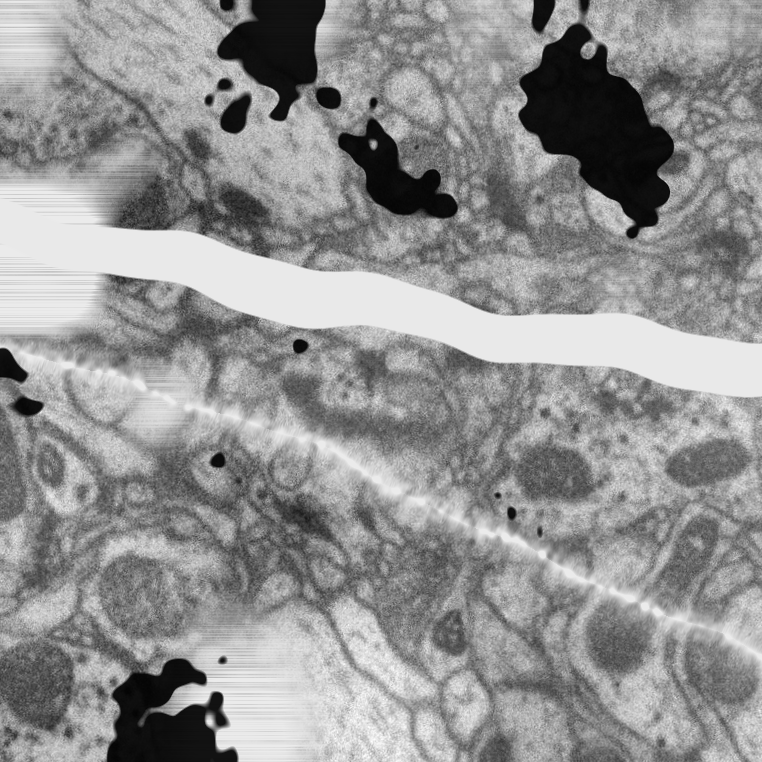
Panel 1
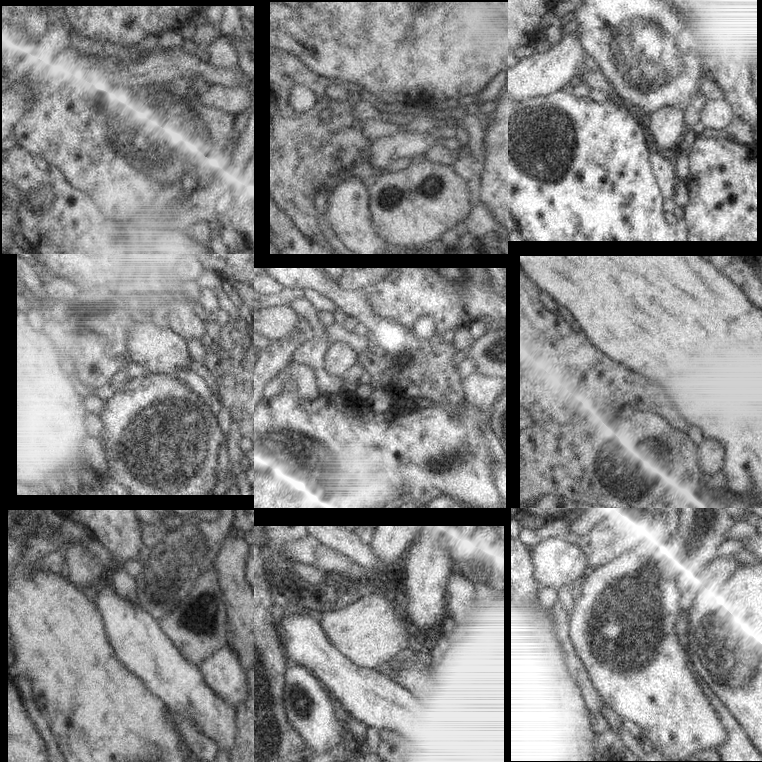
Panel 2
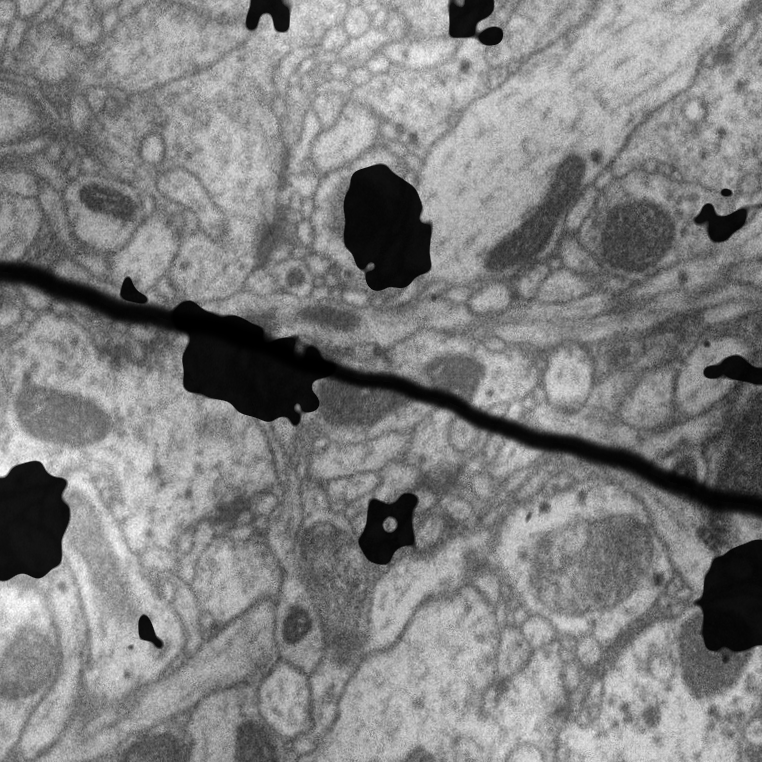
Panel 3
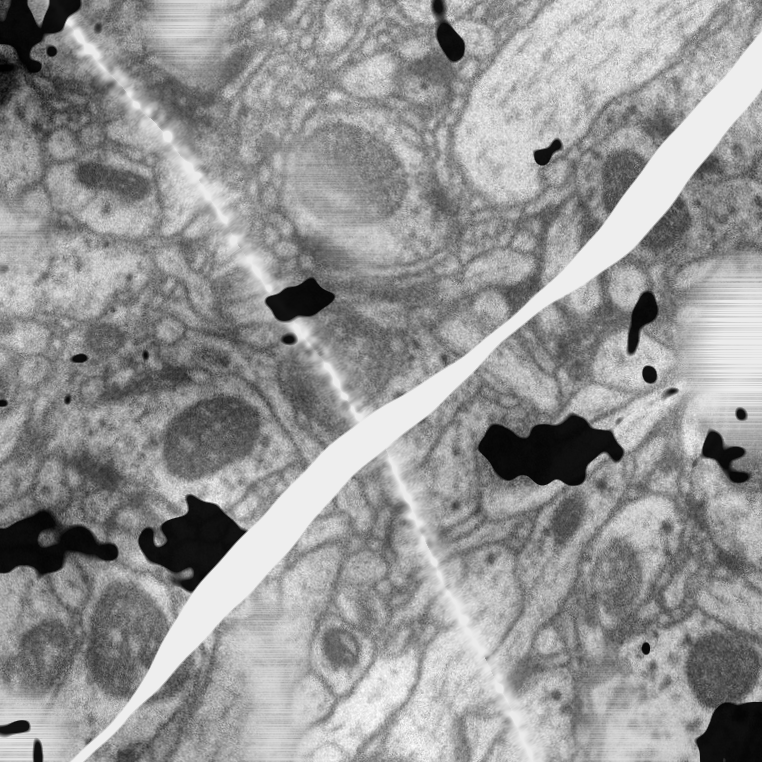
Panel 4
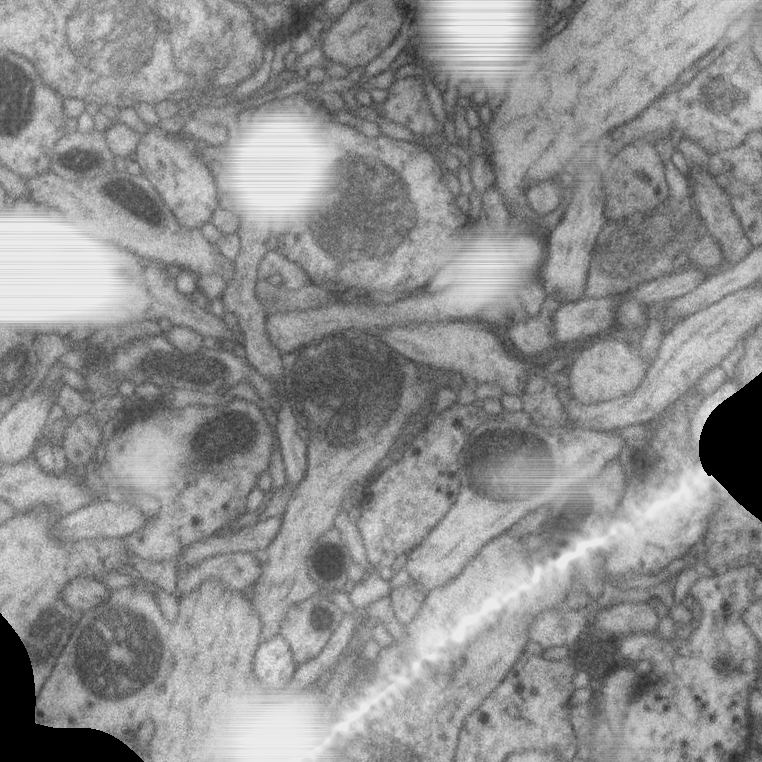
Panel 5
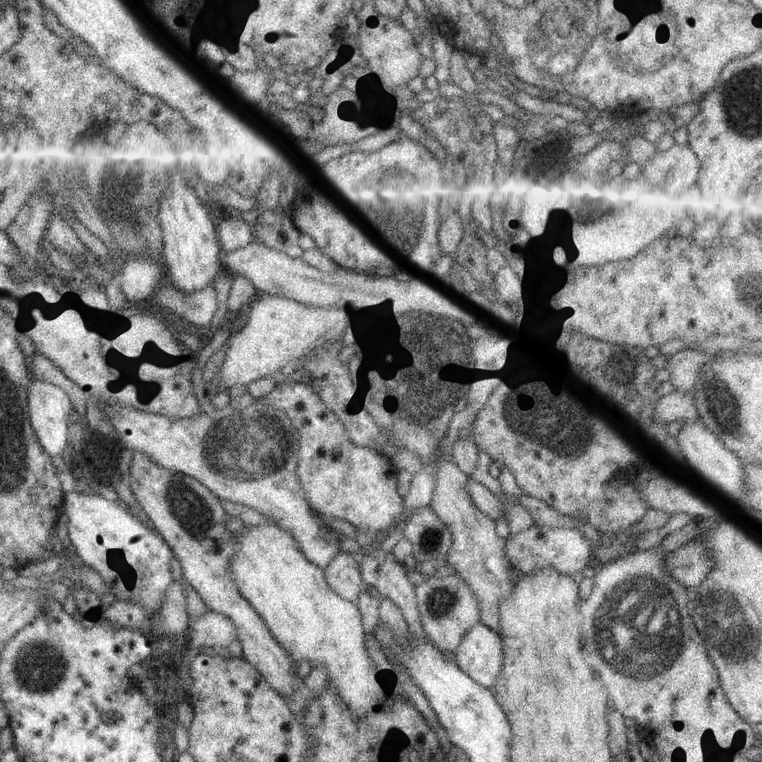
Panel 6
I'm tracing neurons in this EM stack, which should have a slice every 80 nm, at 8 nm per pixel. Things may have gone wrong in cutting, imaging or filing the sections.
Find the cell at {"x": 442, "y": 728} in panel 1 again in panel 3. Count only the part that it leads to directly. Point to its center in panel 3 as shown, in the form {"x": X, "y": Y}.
{"x": 333, "y": 564}

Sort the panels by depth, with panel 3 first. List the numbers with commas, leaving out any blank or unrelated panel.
3, 1, 2, 4, 6, 5

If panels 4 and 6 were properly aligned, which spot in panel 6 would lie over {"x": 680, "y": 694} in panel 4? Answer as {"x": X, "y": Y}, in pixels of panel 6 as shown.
{"x": 82, "y": 689}

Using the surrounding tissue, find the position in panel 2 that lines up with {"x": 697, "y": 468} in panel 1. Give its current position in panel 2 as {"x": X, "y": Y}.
{"x": 441, "y": 465}

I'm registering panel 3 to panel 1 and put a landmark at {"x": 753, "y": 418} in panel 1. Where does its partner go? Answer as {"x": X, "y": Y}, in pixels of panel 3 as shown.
{"x": 21, "y": 368}

